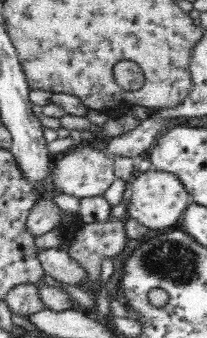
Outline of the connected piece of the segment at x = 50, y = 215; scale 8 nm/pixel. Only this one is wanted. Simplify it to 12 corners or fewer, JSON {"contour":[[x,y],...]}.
{"contour":[[40,197],[26,226],[34,237],[58,229],[59,205]]}

